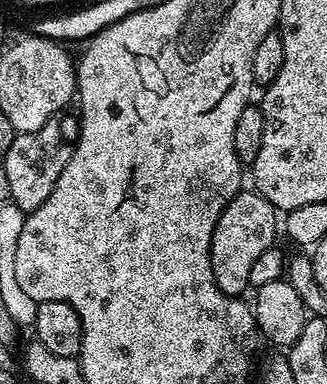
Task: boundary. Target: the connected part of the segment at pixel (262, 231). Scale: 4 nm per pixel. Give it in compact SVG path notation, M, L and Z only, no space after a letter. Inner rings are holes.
M241 191L228 203L225 211L221 211L211 240L211 266L213 267L213 279L217 287L221 287L226 297L242 298L243 292L248 292L249 271L253 271L253 262L260 257L261 251L272 248L276 244L275 229L277 233L277 210L269 203L269 199L265 199L260 193Z

